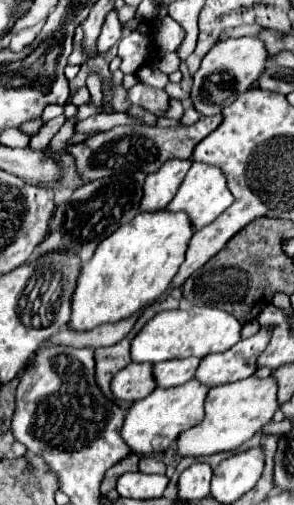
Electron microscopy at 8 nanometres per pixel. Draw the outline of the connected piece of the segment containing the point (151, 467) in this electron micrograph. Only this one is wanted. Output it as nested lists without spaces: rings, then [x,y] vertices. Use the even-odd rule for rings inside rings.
[[[141,458],[139,472],[145,474],[165,474],[165,464],[161,458]]]

